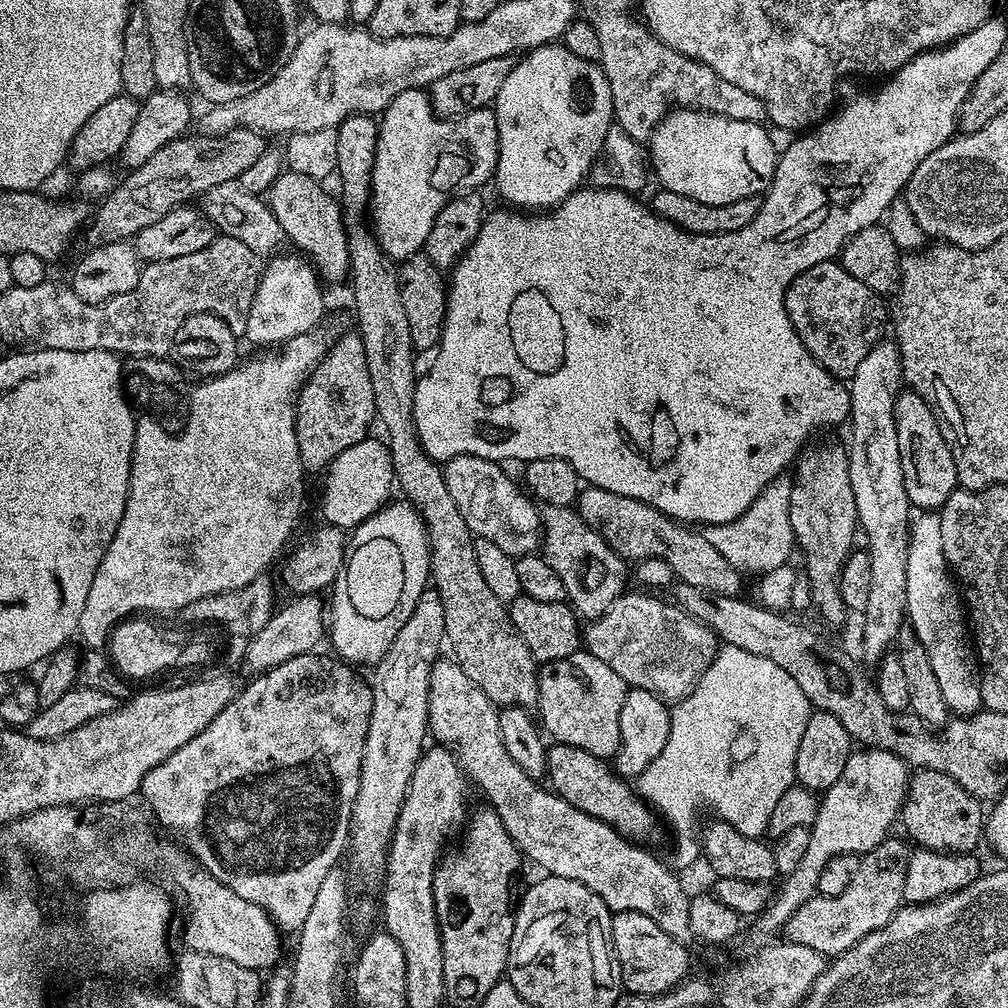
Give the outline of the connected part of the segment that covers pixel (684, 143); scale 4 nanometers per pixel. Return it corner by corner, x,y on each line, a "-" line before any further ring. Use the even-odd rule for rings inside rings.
680,108
668,115
652,130
650,145
650,168
660,179
659,187
674,190
674,194
686,194
706,202
706,206
726,206
726,202
738,202
738,198
750,198
767,193
772,180
778,175
778,148
772,145
767,127
754,122
742,122
726,118
714,112
702,112
695,108

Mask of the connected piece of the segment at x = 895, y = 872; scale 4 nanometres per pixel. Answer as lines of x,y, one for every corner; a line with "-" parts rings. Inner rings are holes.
889,838
874,850
860,856
858,874
854,874
850,886
837,896
811,896
782,925
787,943
810,946
810,950
820,953
825,958
835,958
853,948
866,934
886,926
890,918
899,912
904,904
904,887
910,848
900,840

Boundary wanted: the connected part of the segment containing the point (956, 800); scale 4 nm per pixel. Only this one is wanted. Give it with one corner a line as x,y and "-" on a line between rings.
921,768
919,770
913,771
911,773
910,779
908,781
908,795
904,798
904,806
902,809
902,824
904,820
904,828
917,840
919,847
924,850
943,850
948,854
972,854
977,850
976,847
979,846
980,840
982,844
982,837
986,832
986,808
981,801
977,800
975,796
972,796
967,792
961,784
958,783
954,778
950,778
946,774
942,774
938,770
930,770
929,768

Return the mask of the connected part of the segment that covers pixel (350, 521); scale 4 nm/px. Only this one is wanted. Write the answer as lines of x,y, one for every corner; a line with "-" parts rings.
374,436
365,437
362,442
348,446
335,456
328,465
322,494
322,512
331,527
351,530
366,518
379,512
391,499
395,487
393,459
387,443

